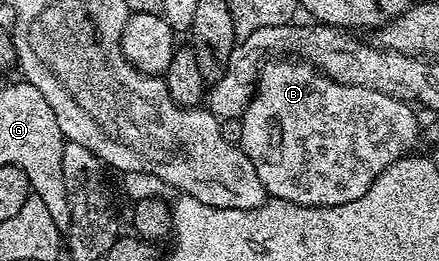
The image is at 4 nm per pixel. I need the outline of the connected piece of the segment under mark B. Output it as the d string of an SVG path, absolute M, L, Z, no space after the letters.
M283 56L278 60L268 62L259 71L255 95L251 98L250 104L244 108L237 122L239 125L237 142L242 146L245 156L249 156L249 160L253 160L253 168L257 168L257 176L261 176L261 184L266 188L271 198L280 198L302 206L340 206L341 204L349 204L349 200L361 200L361 196L365 196L365 192L369 192L373 180L377 180L377 176L381 176L381 172L385 172L385 168L389 168L389 164L393 164L399 158L408 157L412 153L411 145L421 138L421 122L419 126L419 118L415 115L414 109L416 110L414 105L404 102L401 98L394 98L364 86L346 86L325 76L321 70L316 70L310 62L292 60L290 57Z

